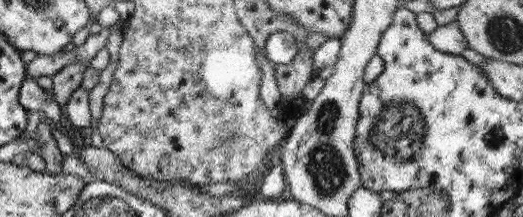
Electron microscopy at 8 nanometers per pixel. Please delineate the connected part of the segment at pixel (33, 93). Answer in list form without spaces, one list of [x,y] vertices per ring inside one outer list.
[[[24,77],[18,93],[18,104],[26,111],[42,111],[44,120],[58,125],[62,112],[54,101],[53,95],[40,89],[35,78]]]

